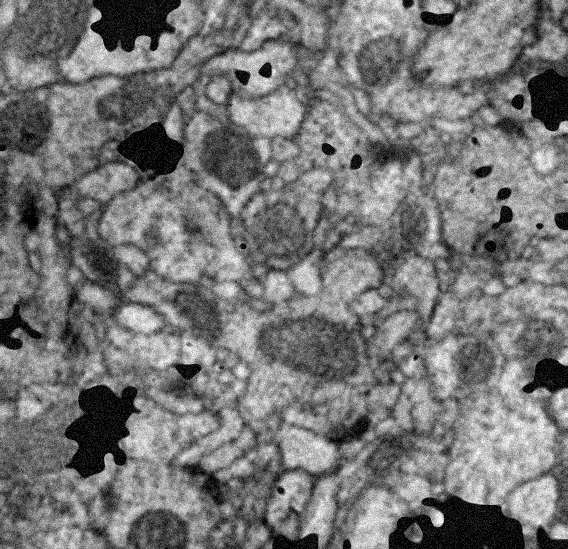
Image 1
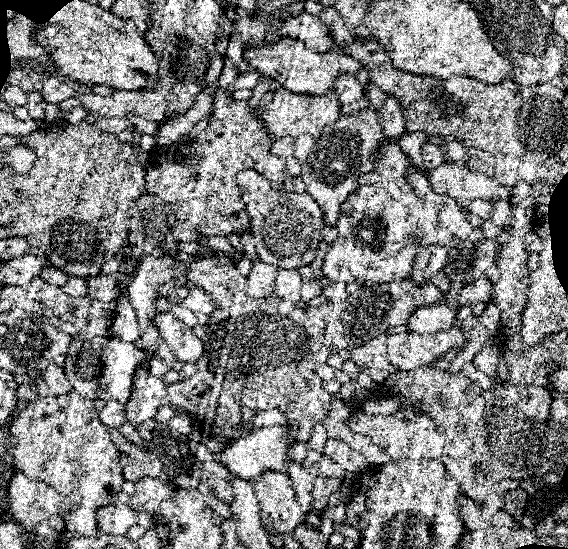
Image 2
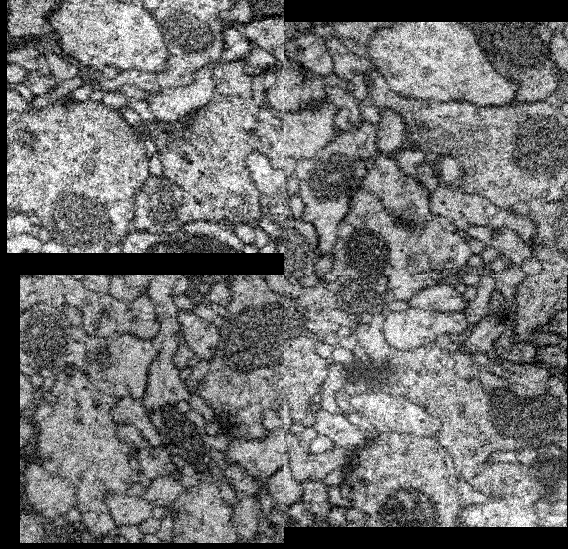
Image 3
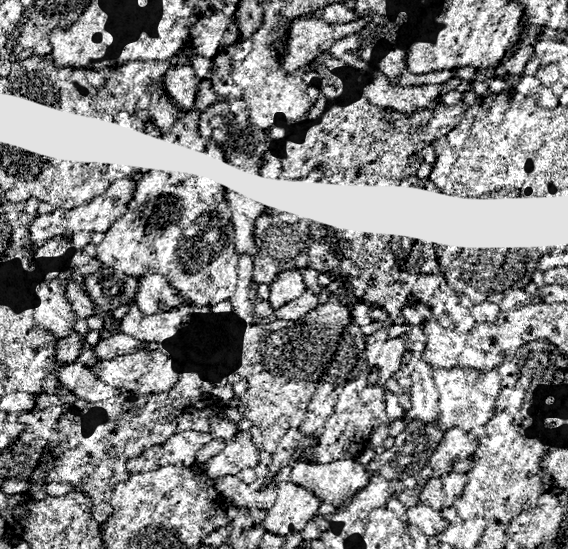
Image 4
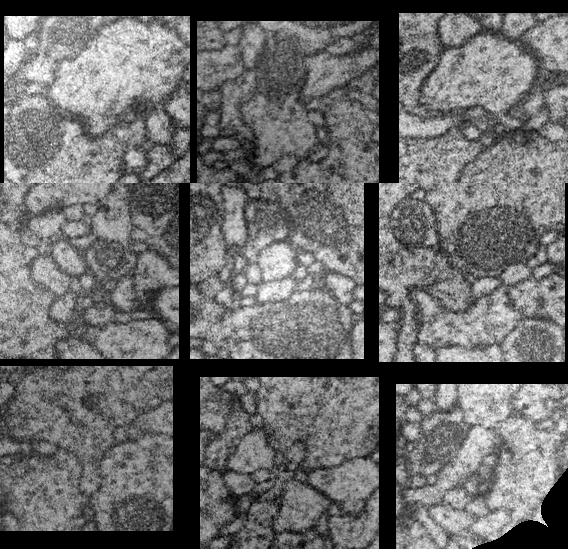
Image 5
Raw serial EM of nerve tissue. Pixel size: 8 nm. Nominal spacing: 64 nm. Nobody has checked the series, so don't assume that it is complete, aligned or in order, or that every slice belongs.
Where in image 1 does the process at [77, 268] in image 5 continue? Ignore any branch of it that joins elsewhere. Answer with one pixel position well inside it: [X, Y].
[91, 295]

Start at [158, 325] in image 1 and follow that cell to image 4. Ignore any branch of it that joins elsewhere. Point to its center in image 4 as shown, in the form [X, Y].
[115, 346]

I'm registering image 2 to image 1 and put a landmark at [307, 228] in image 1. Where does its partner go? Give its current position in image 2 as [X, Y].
[260, 228]

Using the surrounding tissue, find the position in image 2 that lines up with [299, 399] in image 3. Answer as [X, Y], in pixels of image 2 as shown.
[300, 422]

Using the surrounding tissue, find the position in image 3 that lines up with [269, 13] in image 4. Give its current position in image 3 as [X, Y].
[300, 50]

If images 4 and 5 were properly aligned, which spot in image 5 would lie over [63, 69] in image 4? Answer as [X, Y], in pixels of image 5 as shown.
[64, 106]

